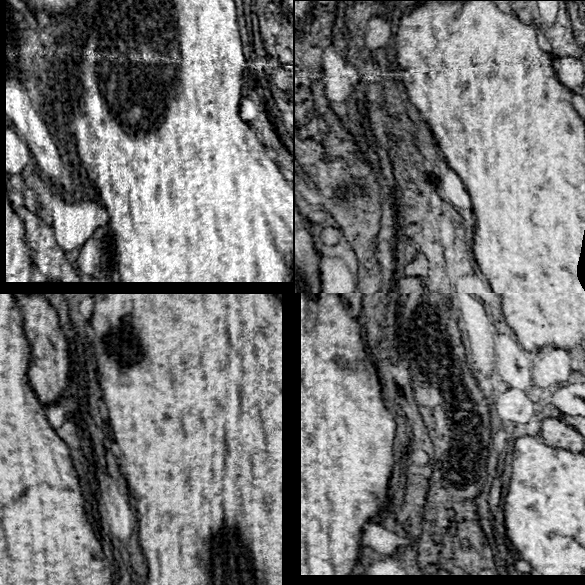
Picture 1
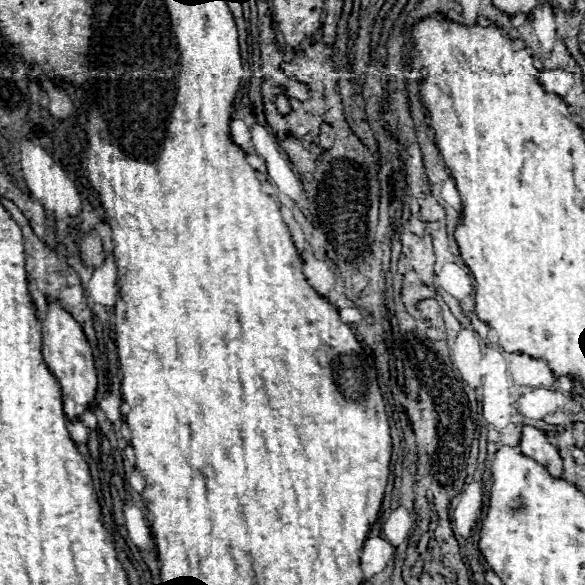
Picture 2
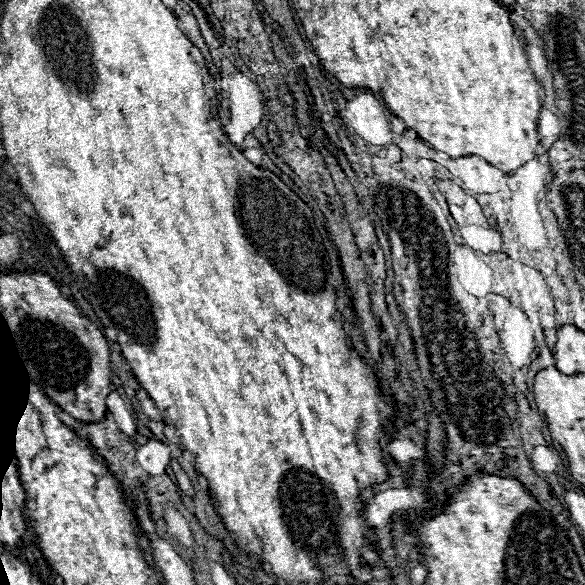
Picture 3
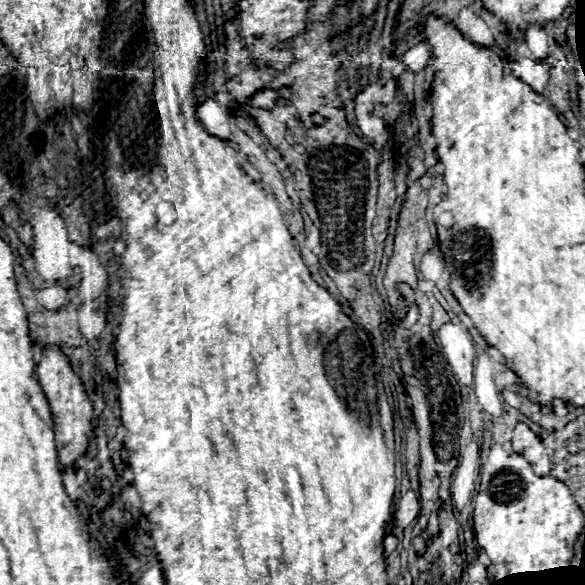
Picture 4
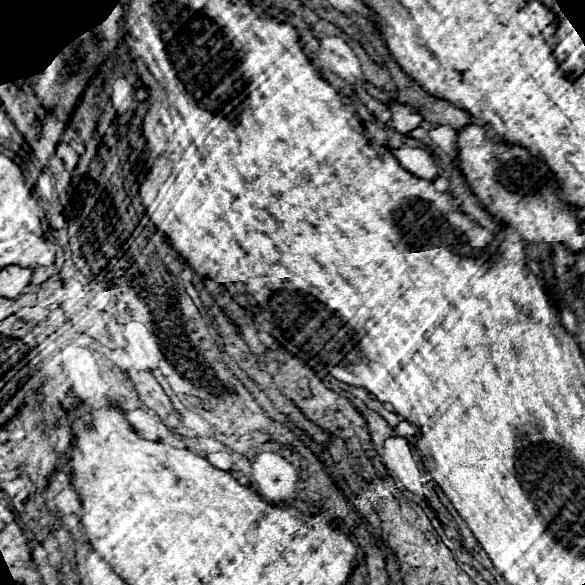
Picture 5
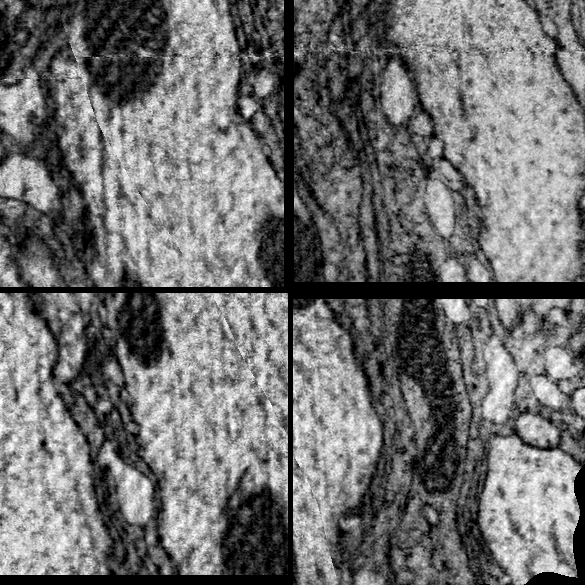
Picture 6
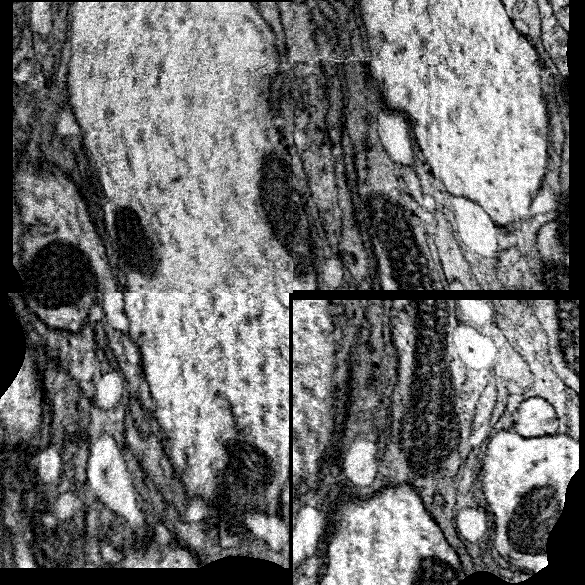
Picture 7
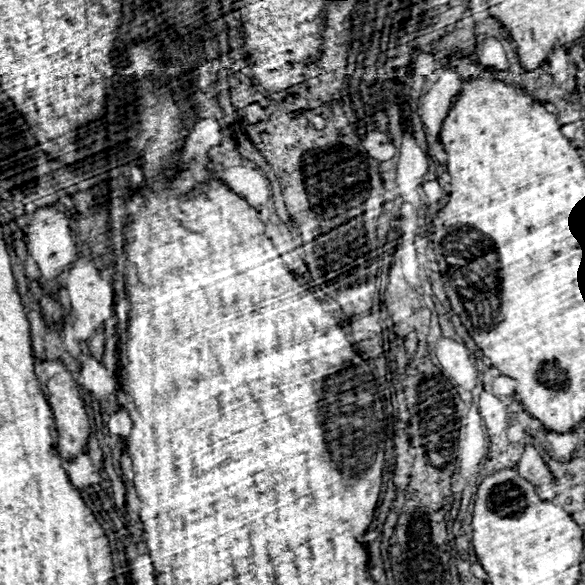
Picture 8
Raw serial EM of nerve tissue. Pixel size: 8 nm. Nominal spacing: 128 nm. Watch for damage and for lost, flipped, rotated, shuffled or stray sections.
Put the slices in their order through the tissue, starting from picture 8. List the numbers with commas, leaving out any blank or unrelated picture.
8, 4, 2, 1, 6, 5, 3, 7

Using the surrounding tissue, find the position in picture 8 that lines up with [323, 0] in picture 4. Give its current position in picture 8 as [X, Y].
[324, 11]

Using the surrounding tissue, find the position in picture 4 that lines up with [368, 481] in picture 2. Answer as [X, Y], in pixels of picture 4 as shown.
[378, 473]

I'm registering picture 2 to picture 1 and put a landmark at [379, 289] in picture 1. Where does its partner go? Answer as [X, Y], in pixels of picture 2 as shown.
[375, 289]

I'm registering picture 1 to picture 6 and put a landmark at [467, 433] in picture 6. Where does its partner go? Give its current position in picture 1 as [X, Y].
[489, 432]

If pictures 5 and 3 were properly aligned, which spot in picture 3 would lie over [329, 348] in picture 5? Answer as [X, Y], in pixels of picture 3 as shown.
[286, 228]

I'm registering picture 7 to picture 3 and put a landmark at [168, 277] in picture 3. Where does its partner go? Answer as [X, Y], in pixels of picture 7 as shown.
[186, 250]

